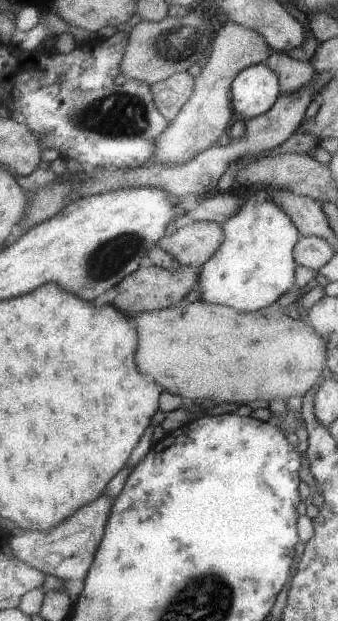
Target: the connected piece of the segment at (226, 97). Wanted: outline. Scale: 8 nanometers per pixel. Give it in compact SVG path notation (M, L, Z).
M227 21L216 32L210 44L209 60L194 77L194 92L181 109L181 113L169 124L169 128L157 140L155 156L142 167L152 163L180 165L188 163L195 155L214 145L232 120L232 87L237 76L247 67L265 63L269 59L268 42L260 33Z

